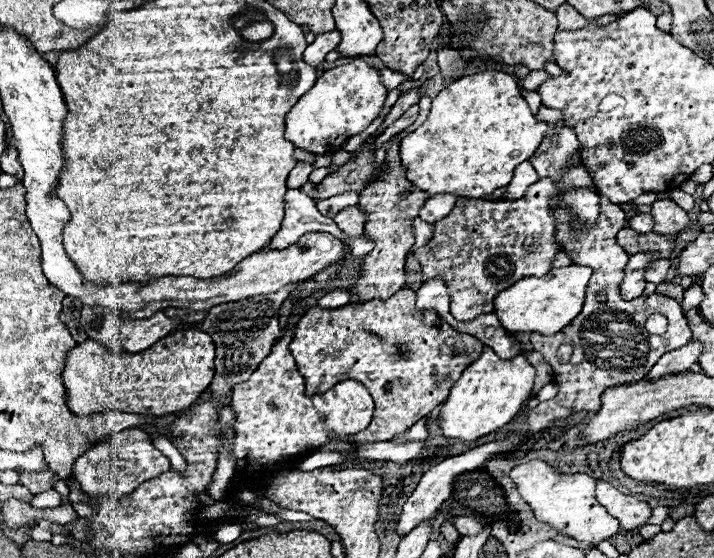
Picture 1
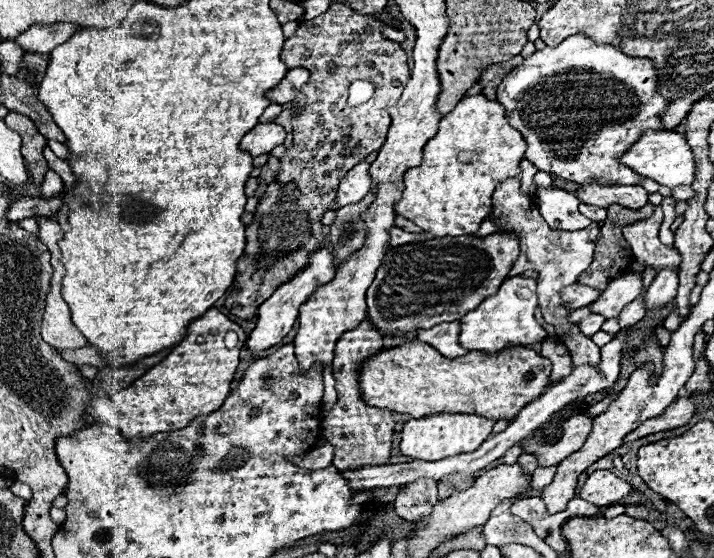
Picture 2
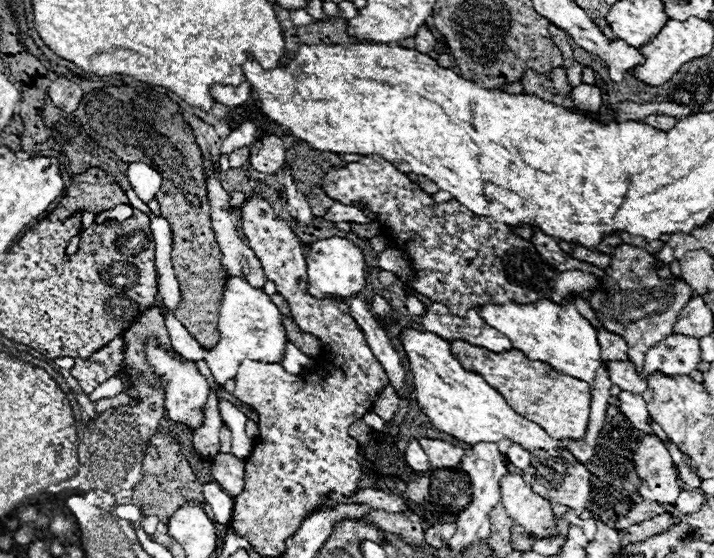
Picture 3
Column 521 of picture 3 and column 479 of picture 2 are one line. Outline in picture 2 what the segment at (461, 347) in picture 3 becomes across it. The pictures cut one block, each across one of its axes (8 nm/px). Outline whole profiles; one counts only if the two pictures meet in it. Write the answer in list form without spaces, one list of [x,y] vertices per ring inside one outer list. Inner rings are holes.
[[[410,340],[388,350],[380,350],[378,354],[364,360],[364,364],[360,366],[360,394],[364,402],[368,406],[404,412],[412,418],[430,416],[436,412],[468,412],[478,416],[492,416],[494,420],[512,420],[516,418],[516,412],[520,412],[520,408],[528,404],[528,400],[536,400],[536,396],[540,396],[540,392],[544,392],[548,384],[550,362],[526,346],[510,346],[498,354],[468,352],[460,358],[444,358],[438,350],[424,344],[422,340]]]

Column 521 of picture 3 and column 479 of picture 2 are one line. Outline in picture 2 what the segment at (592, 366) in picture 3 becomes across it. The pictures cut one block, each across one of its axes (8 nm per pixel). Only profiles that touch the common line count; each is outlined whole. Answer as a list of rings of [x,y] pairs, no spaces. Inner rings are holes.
[[[512,276],[508,278],[500,290],[492,296],[488,296],[478,308],[468,312],[462,322],[462,342],[468,350],[480,350],[480,352],[498,352],[510,344],[514,346],[528,346],[534,342],[542,342],[548,332],[538,324],[534,318],[534,310],[538,306],[536,296],[536,280]]]

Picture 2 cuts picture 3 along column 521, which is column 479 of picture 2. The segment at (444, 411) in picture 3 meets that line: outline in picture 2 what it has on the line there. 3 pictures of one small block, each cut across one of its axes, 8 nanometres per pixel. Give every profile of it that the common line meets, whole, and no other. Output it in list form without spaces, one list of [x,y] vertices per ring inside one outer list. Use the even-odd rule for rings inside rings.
[[[434,414],[434,416],[408,420],[402,430],[400,450],[406,456],[412,456],[416,460],[428,460],[428,462],[472,452],[490,436],[494,422],[496,420],[478,414]]]

